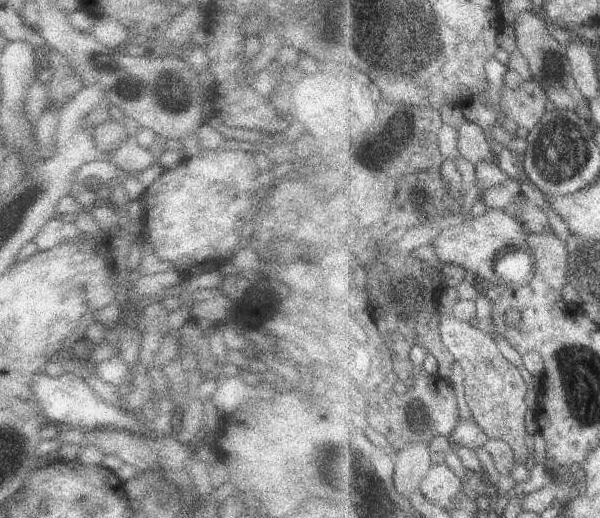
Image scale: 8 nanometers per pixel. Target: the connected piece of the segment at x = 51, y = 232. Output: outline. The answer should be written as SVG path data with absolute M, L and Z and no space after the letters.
M58 216L51 219L46 225L39 229L39 233L31 242L34 250L51 250L57 243L69 241L69 239L79 239L84 235L84 242L86 243L86 235L74 223L66 223Z

